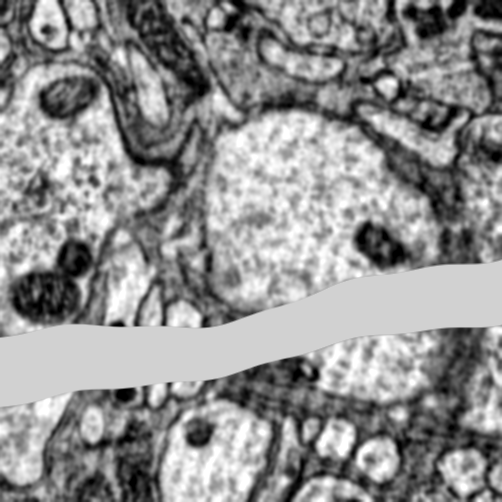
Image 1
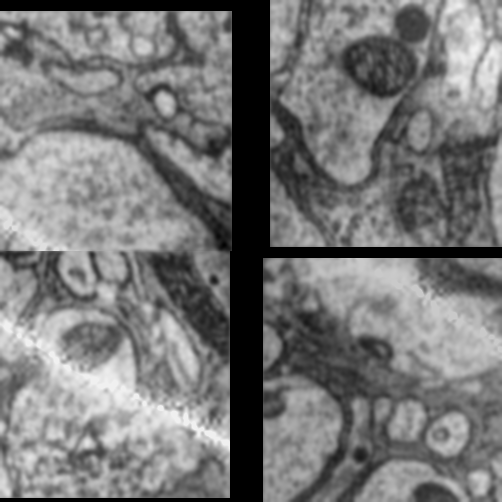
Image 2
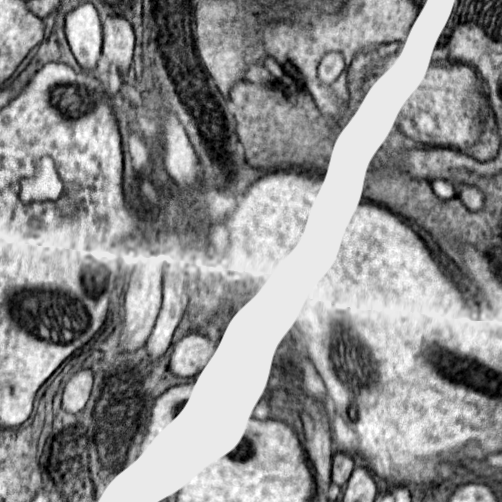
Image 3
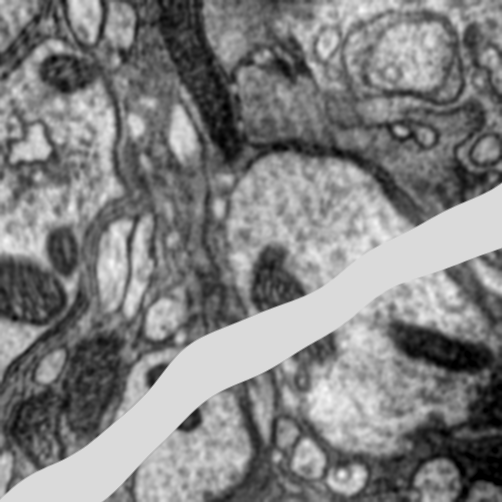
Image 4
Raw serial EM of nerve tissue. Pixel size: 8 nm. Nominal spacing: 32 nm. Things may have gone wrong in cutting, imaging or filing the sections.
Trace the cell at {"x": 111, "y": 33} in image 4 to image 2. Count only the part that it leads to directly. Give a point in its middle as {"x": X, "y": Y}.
{"x": 111, "y": 265}

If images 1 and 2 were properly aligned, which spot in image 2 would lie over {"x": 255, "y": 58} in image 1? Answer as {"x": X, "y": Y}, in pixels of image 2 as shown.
{"x": 33, "y": 77}

